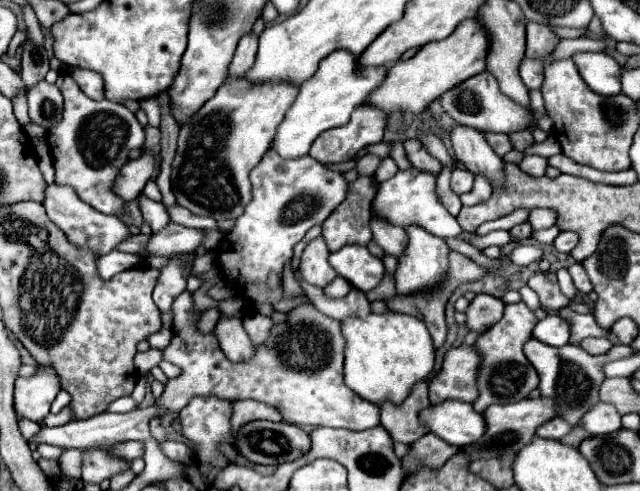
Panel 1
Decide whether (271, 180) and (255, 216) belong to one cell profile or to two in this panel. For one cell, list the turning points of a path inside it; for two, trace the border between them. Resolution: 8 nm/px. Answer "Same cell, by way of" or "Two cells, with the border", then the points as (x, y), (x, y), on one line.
Same cell, by way of (270, 201)

